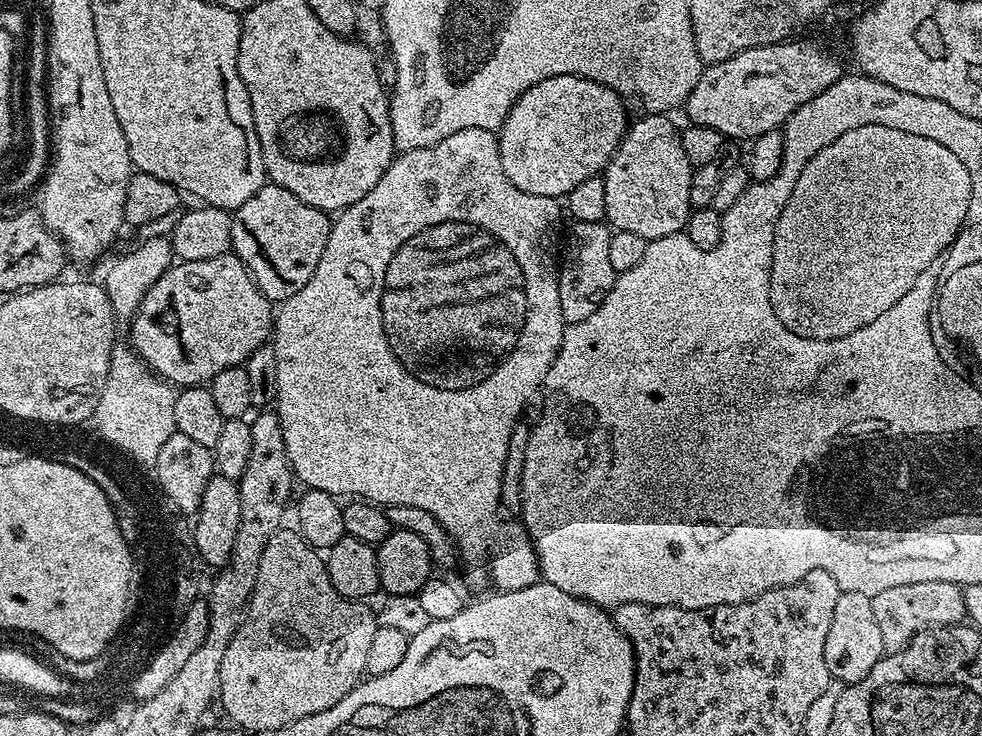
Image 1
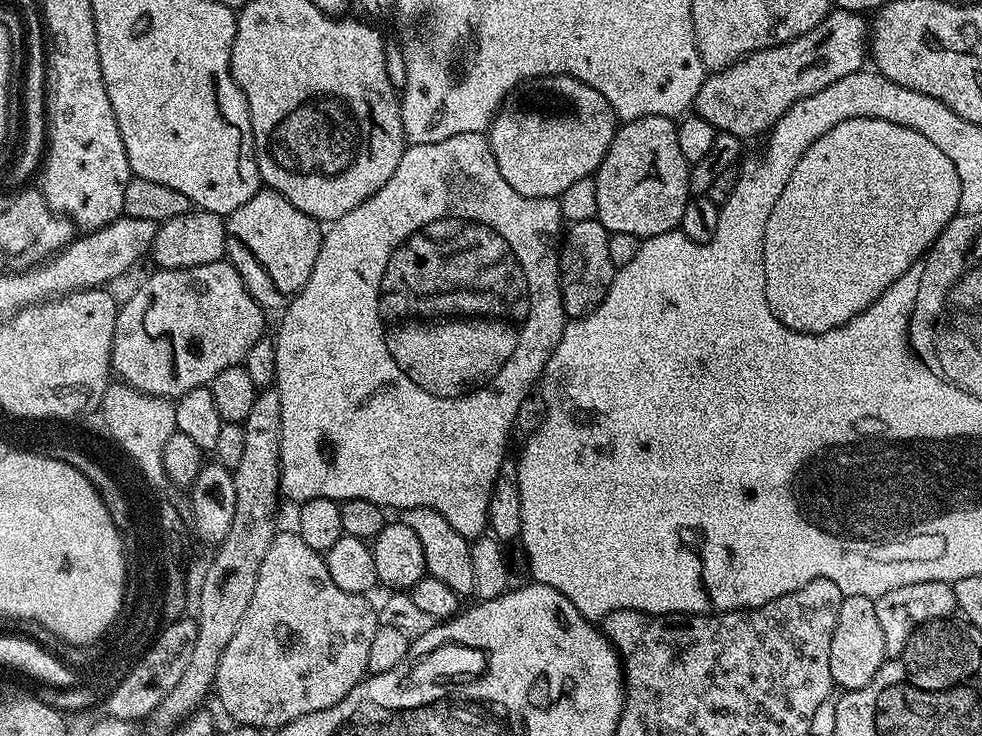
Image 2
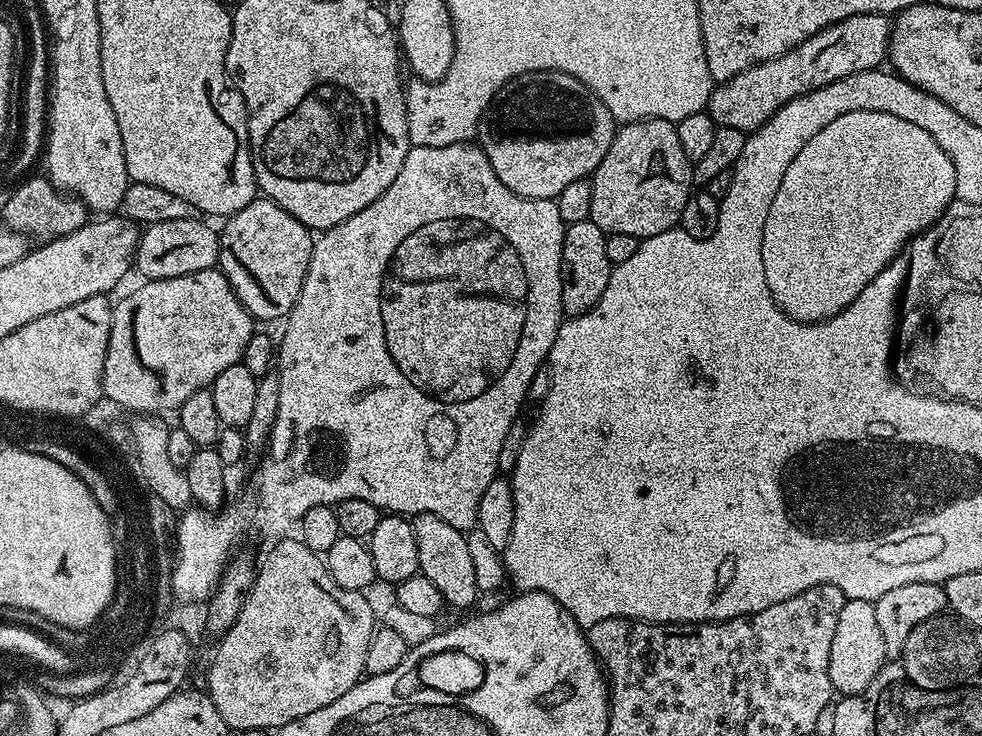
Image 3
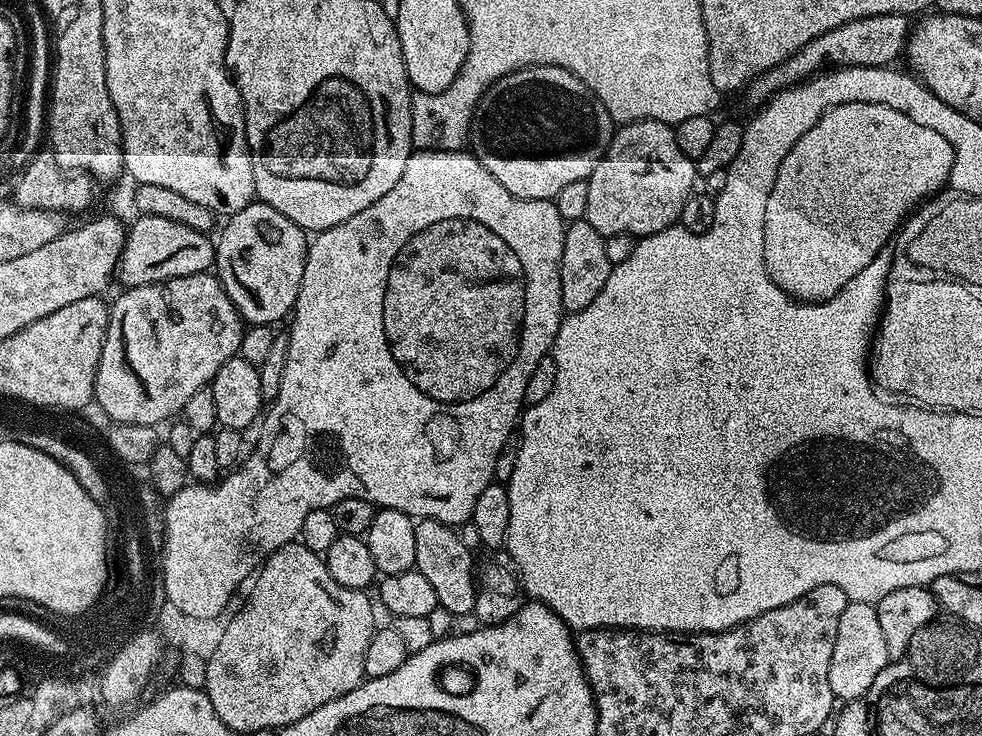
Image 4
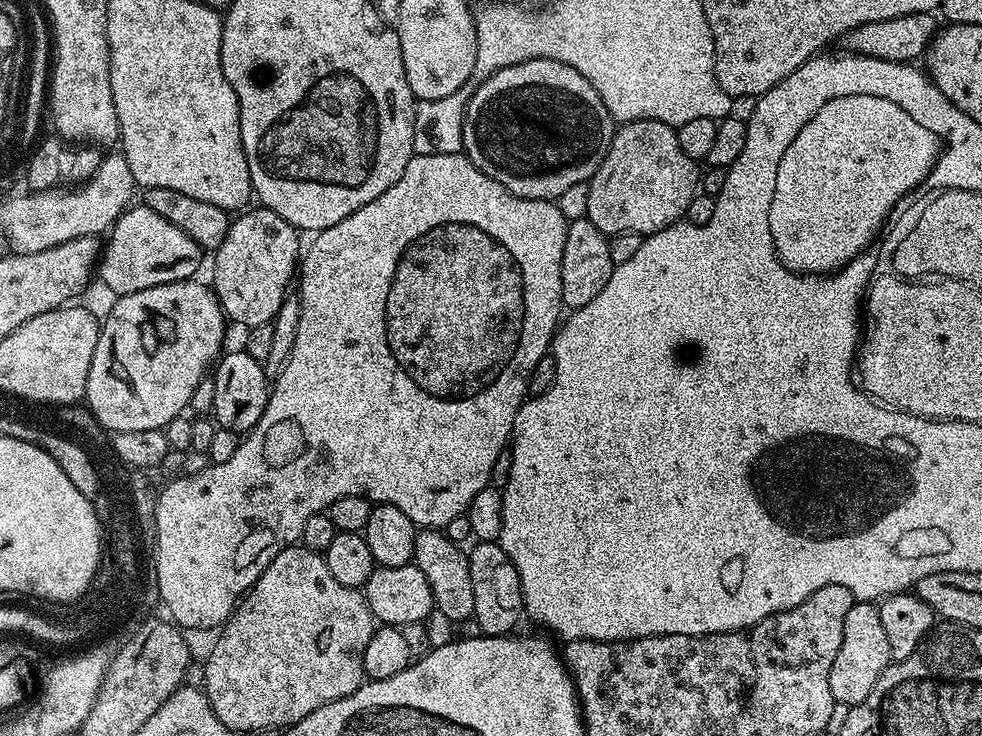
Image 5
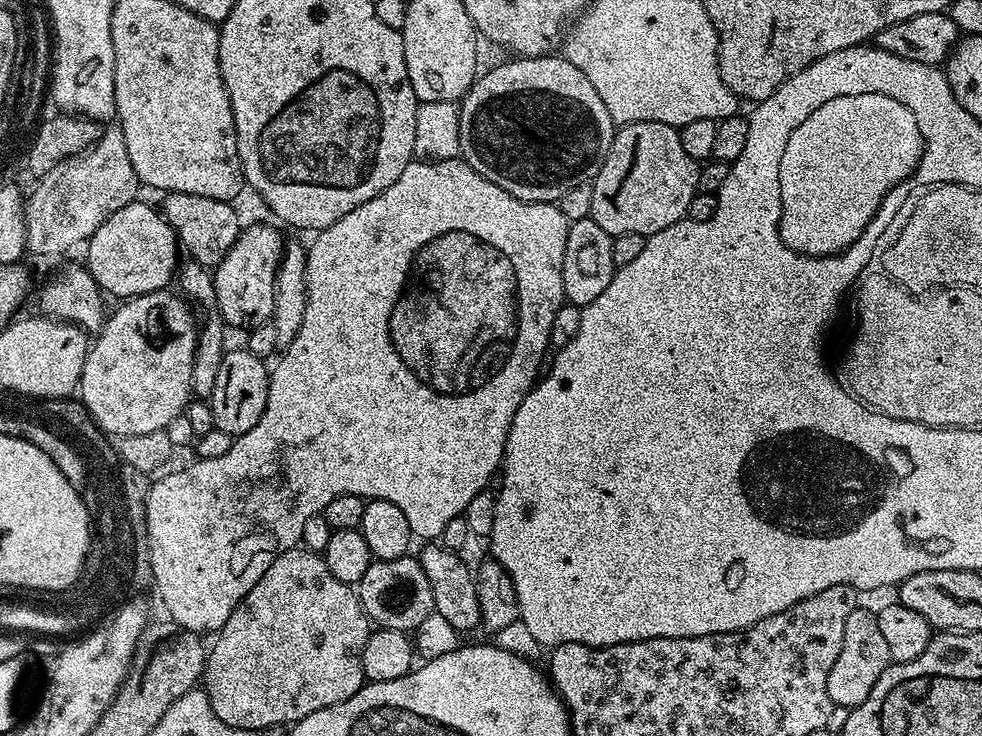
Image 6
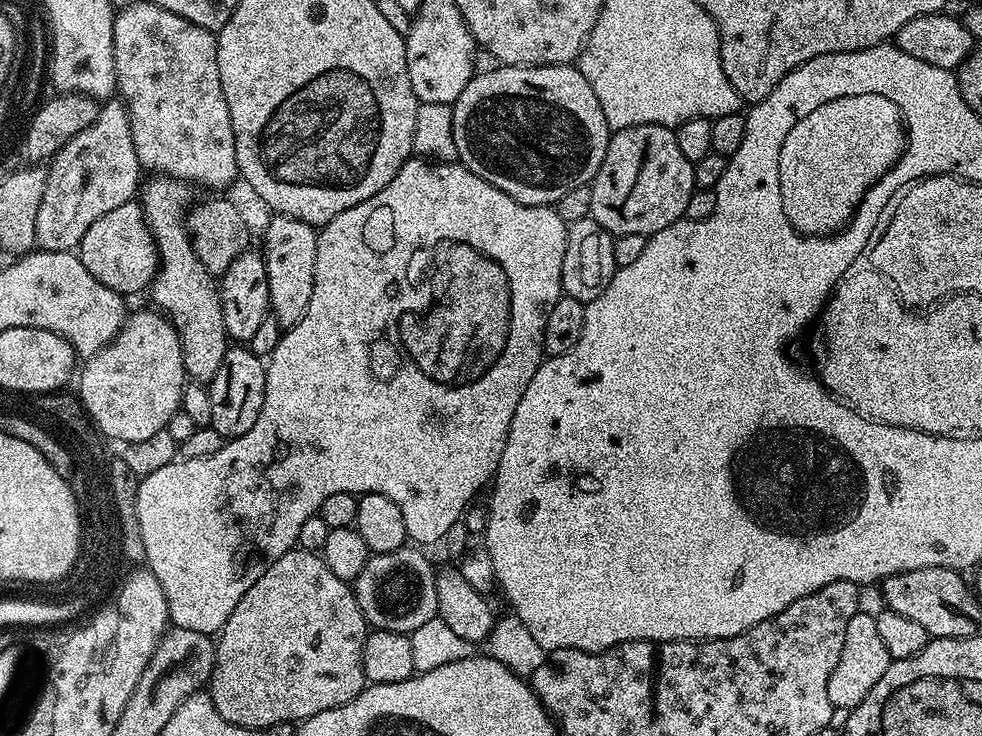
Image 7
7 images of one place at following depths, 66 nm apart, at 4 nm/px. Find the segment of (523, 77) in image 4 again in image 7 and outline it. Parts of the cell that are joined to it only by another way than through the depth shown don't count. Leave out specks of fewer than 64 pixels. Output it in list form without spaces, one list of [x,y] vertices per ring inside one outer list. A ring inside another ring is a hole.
[[[506,64],[492,67],[496,68],[490,69],[489,72],[477,71],[466,86],[466,90],[462,90],[462,94],[459,94],[455,103],[451,105],[452,137],[456,147],[456,160],[474,174],[478,174],[478,178],[490,182],[490,186],[498,186],[498,190],[510,194],[510,198],[523,204],[552,206],[558,198],[562,198],[562,194],[566,194],[566,190],[574,190],[583,184],[591,185],[596,172],[602,166],[602,158],[606,158],[610,129],[606,122],[606,114],[602,114],[602,106],[598,106],[598,94],[590,90],[590,82],[586,82],[579,67],[572,64],[539,64],[538,66]]]

